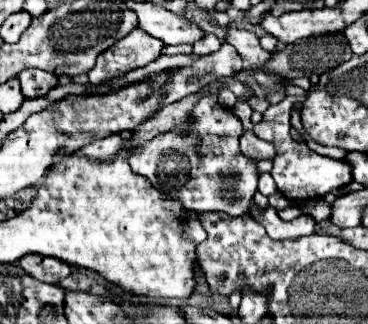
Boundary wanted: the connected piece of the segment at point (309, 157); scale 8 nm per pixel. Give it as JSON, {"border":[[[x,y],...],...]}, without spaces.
{"border":[[[284,98],[280,104],[270,106],[264,112],[262,122],[254,126],[254,132],[259,138],[266,138],[276,146],[276,158],[274,158],[274,168],[272,168],[272,178],[276,180],[278,192],[282,192],[290,202],[306,202],[312,198],[322,198],[326,192],[338,190],[346,184],[352,182],[352,170],[344,160],[334,160],[328,156],[320,156],[314,150],[310,150],[306,144],[298,144],[290,136],[290,108],[296,102],[302,102],[302,98]]]}

